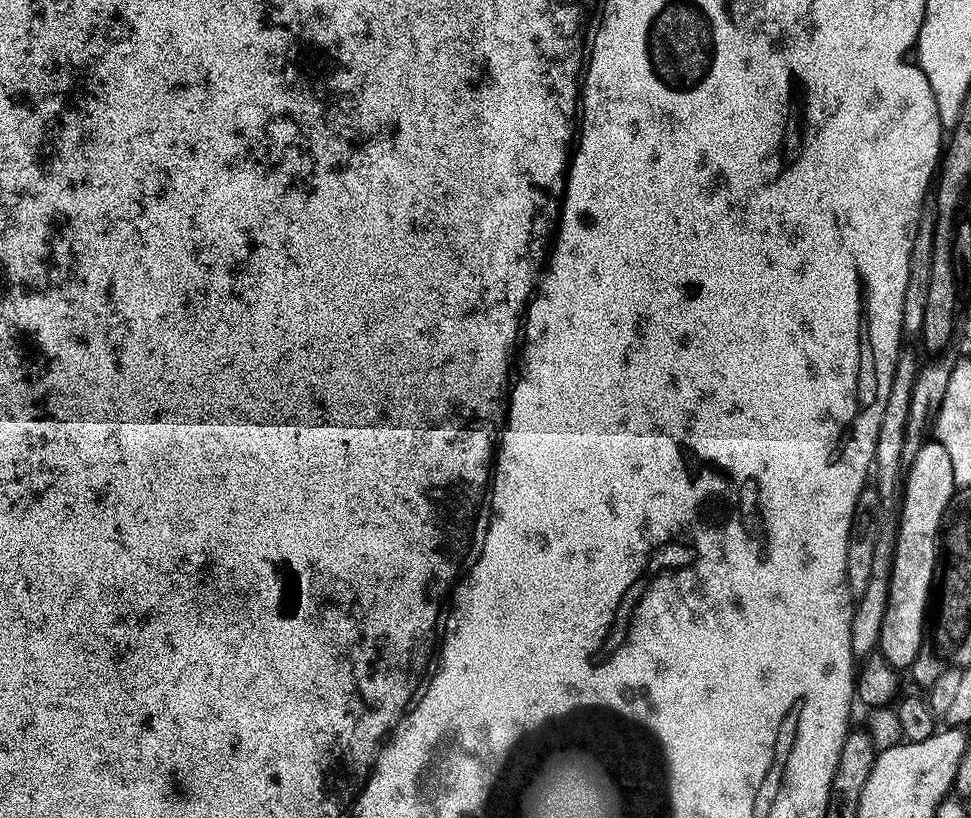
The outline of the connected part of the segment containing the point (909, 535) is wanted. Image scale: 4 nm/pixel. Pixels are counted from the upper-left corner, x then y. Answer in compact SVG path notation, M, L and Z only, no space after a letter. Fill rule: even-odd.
M928 434L925 440L918 441L916 449L913 452L911 449L907 462L908 469L903 469L902 472L900 521L896 523L896 581L890 598L890 606L886 610L886 626L882 630L882 646L880 647L884 659L897 670L908 667L911 669L922 650L922 638L926 634L928 625L928 610L933 605L932 591L936 581L936 558L940 547L940 534L948 505L954 496L950 450L946 450L946 446L942 446L942 442L936 439L935 435Z

